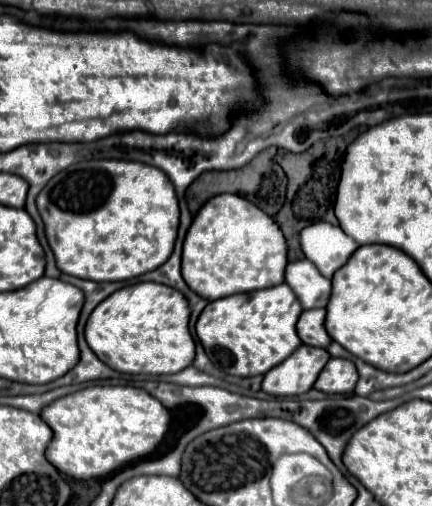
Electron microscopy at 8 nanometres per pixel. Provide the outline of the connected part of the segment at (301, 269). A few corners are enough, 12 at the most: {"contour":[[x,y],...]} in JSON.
{"contour":[[311,261],[289,263],[285,281],[303,309],[327,307],[331,281]]}

